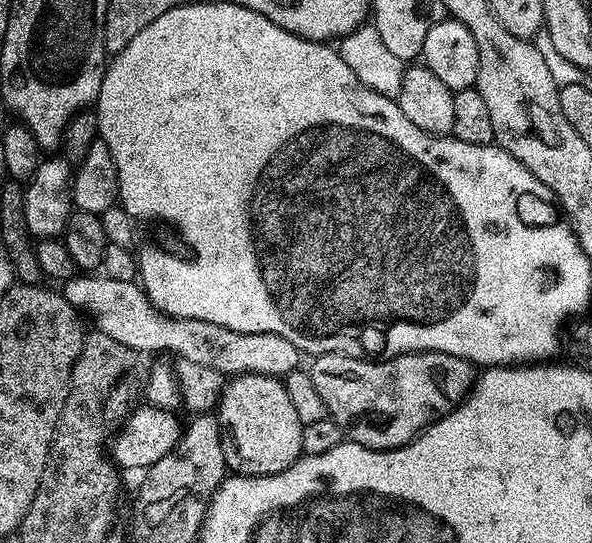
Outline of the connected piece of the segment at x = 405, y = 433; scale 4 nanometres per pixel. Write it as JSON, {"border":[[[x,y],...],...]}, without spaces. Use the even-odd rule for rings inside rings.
{"border":[[[433,350],[398,354],[396,358],[366,360],[346,354],[319,354],[308,367],[315,389],[323,396],[327,412],[339,424],[342,435],[350,442],[358,442],[372,450],[394,450],[408,446],[421,431],[437,422],[444,414],[450,414],[469,396],[475,381],[475,366],[465,358],[450,354],[436,354]]]}

